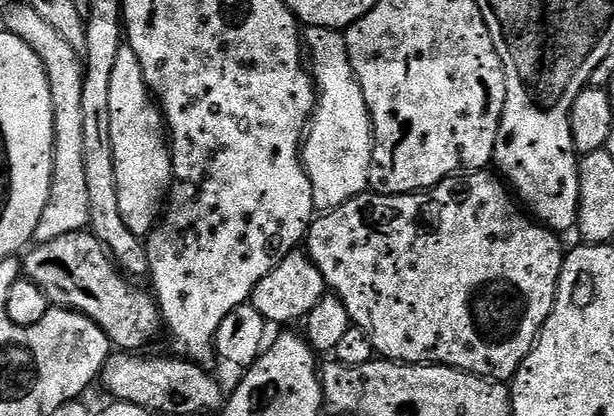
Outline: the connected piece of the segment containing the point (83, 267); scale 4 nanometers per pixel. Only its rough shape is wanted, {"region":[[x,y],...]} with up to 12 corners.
{"region":[[89,230],[37,244],[24,275],[122,353],[163,330]]}

